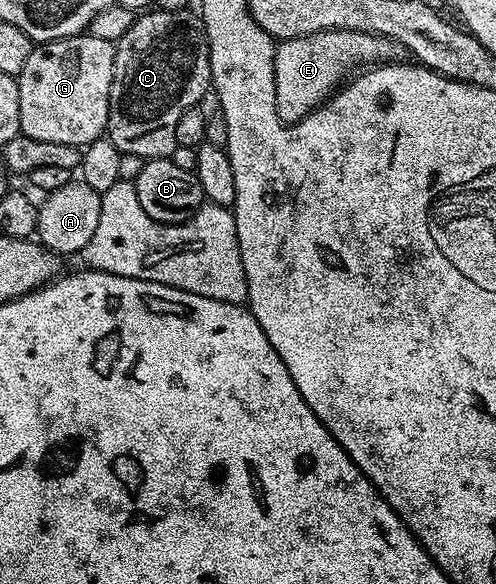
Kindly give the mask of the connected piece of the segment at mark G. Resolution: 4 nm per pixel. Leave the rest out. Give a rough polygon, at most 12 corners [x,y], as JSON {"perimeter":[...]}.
{"perimeter":[[37,43],[21,133],[87,146],[108,127],[115,44]]}

